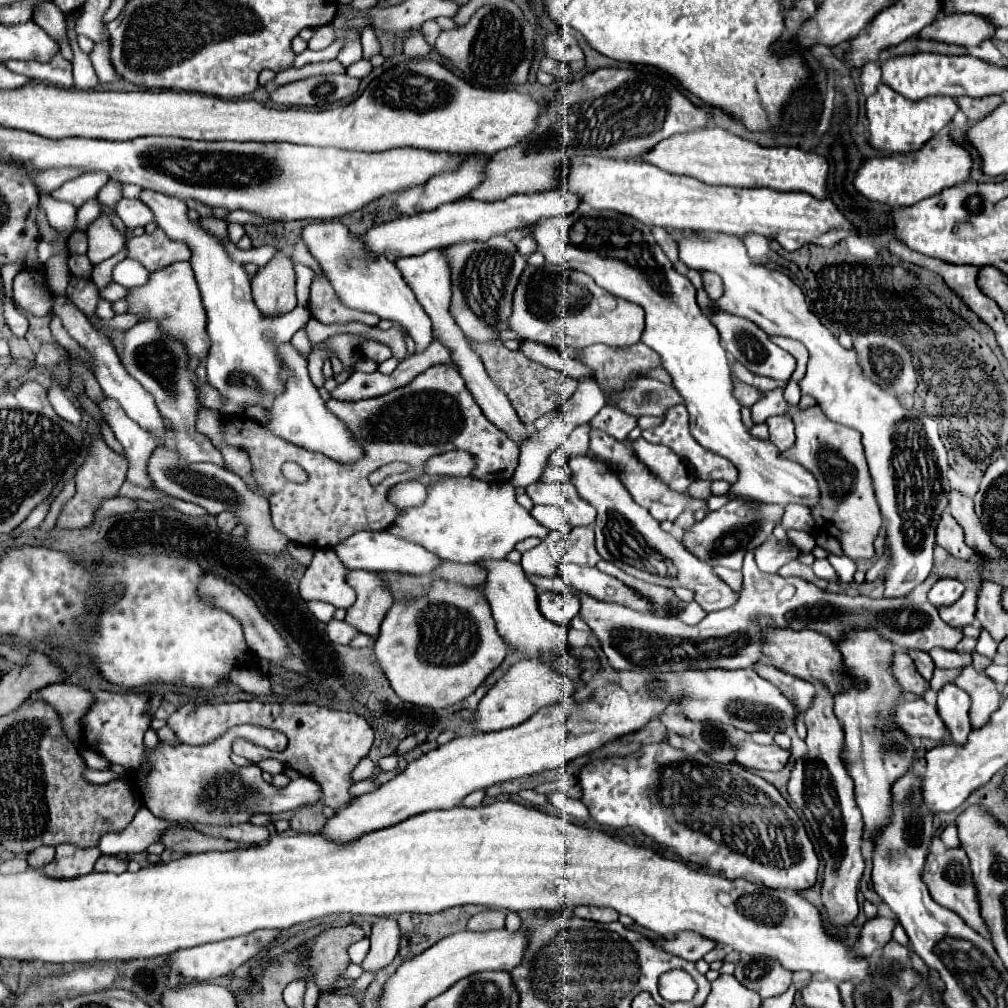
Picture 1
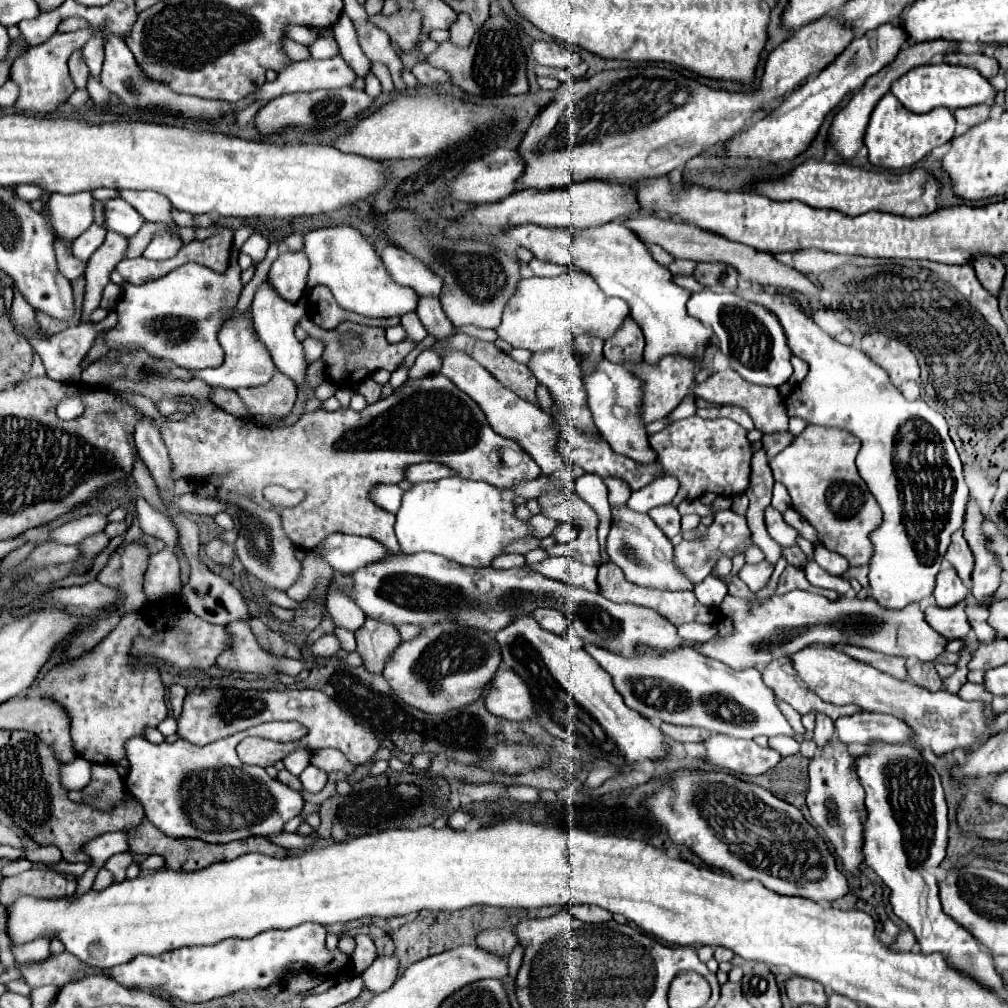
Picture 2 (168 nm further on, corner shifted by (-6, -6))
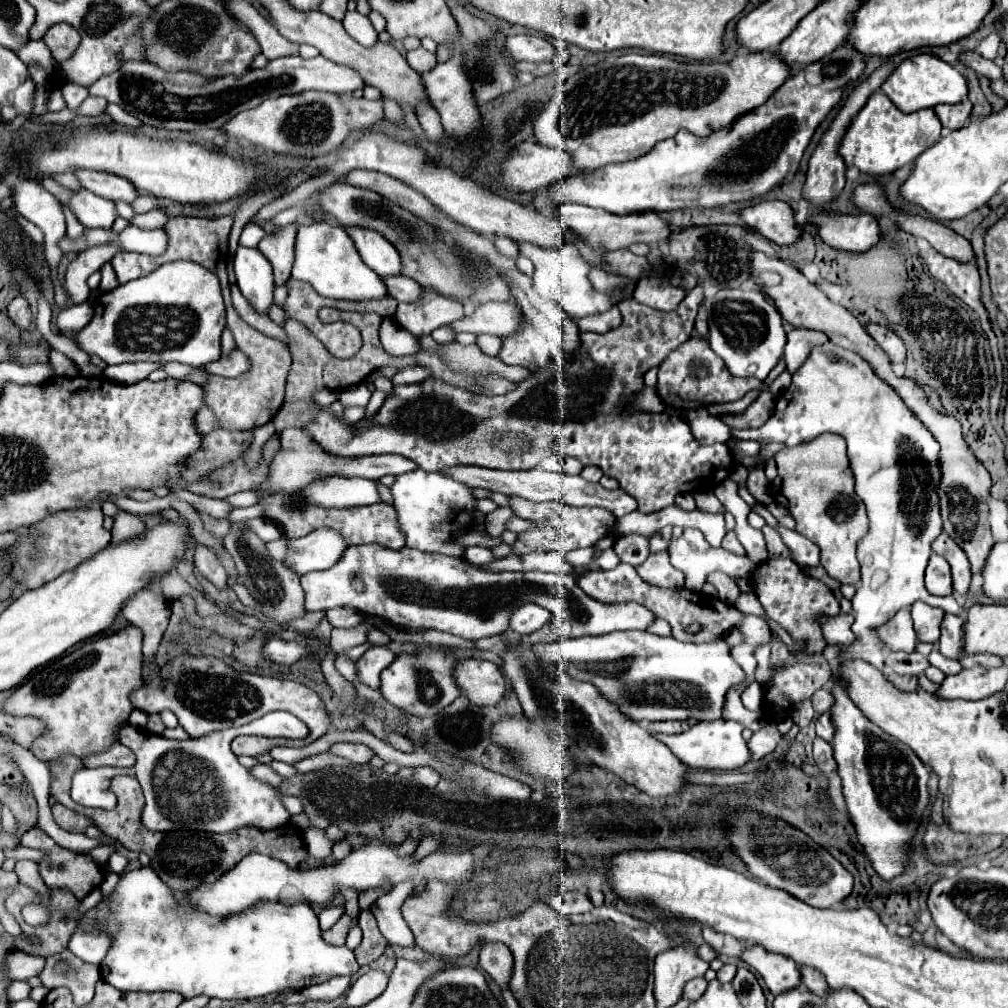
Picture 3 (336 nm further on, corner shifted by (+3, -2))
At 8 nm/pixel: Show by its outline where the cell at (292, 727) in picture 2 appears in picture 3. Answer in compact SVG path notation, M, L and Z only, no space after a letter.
M269 712L263 718L249 722L247 726L215 730L211 734L189 740L169 740L149 730L125 724L121 728L121 744L133 750L137 764L133 768L81 766L73 774L71 798L84 807L112 809L116 804L116 796L111 792L109 782L117 774L129 774L135 776L143 788L145 808L141 812L141 824L151 832L227 832L239 826L259 826L261 830L273 830L275 826L283 826L283 822L289 820L289 812L279 802L279 792L251 778L251 774L237 762L235 754L231 754L231 740L239 734L307 738L309 730L303 722L299 722L299 718L287 712Z

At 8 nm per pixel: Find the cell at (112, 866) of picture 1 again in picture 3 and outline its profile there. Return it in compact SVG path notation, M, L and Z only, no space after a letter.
M33 828L29 832L23 834L21 838L21 844L23 846L29 846L29 848L37 848L37 850L43 850L45 856L37 862L39 864L39 874L43 878L43 882L49 886L49 888L65 888L65 890L71 890L79 900L85 898L91 890L99 888L103 878L105 878L105 870L93 862L87 854L75 854L71 850L65 850L61 846L57 846L43 830L39 828Z

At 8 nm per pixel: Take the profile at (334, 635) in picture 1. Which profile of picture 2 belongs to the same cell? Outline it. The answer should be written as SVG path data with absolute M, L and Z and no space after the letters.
M326 634L322 638L318 638L312 646L310 646L310 654L312 656L334 656L340 650L340 640L336 634Z

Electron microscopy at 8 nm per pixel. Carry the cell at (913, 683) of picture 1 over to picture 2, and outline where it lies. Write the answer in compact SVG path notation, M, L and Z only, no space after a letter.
M846 646L844 652L860 662L866 662L870 666L874 666L876 670L888 674L888 676L894 676L898 680L906 680L906 660L904 658L896 658L896 656L886 656L886 654L880 654L880 652L872 652L872 650L866 650L866 648L856 648L856 646Z

